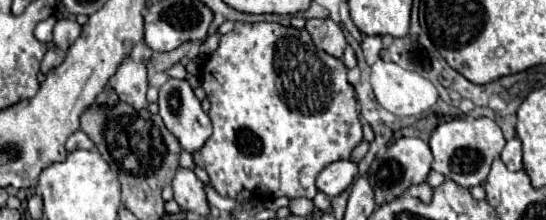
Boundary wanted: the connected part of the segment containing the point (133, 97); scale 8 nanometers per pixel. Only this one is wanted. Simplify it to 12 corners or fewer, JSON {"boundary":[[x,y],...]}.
{"boundary":[[126,56],[108,82],[120,100],[146,108],[148,70]]}

